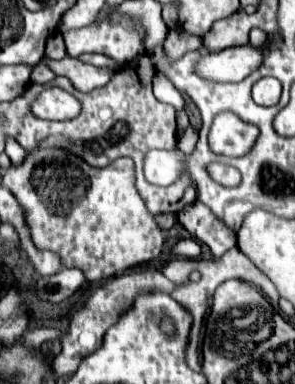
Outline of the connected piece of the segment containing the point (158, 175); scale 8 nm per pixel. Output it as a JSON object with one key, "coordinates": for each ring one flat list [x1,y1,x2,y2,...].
{"coordinates":[[151,149,143,159,143,173,151,185,171,185,181,173,181,151]]}

